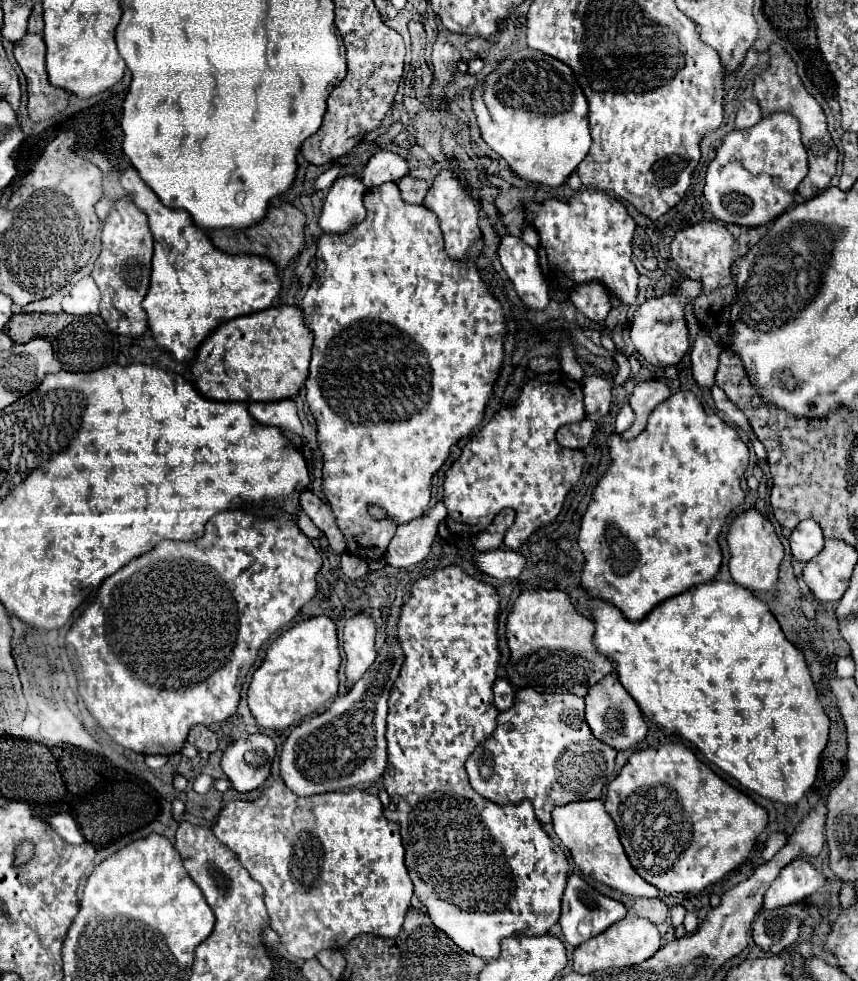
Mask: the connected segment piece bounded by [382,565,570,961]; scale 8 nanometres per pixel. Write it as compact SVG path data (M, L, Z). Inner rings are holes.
M460 565L442 567L418 579L410 593L398 617L398 643L404 651L404 665L388 701L386 741L390 769L382 777L390 805L384 809L384 815L388 821L400 825L414 893L432 923L460 949L492 961L500 957L502 939L512 935L544 935L558 921L570 863L536 819L530 801L510 807L486 801L470 787L464 769L472 751L494 733L500 713L492 695L500 665L500 595L492 585L470 577Z

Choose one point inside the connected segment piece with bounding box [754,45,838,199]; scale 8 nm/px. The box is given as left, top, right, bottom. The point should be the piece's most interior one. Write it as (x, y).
(778, 88)

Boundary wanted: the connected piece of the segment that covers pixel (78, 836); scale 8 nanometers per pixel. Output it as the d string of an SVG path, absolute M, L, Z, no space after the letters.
M58 813L58 815L54 815L54 817L50 819L50 825L52 825L52 829L54 829L62 839L66 839L68 843L72 843L72 845L84 843L84 835L82 835L78 823L74 821L74 817L72 817L70 813Z

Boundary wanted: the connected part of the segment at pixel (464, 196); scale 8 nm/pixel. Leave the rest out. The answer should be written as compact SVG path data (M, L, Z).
M446 157L446 169L438 171L434 177L432 187L428 189L424 197L424 207L430 209L440 223L440 231L444 235L446 243L446 253L454 261L466 261L468 259L468 249L482 239L482 229L480 229L480 201L476 201L470 195L470 181L460 169L460 161L456 157Z

